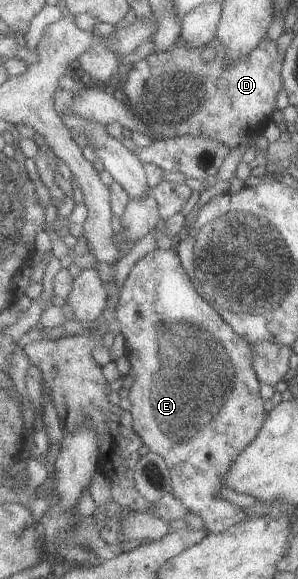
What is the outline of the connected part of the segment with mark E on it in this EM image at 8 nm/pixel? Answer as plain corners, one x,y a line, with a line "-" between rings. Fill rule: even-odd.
176,247
153,250
133,266
132,272
121,290
117,318
119,319
121,333
126,338
126,356
131,362
130,375
135,379
129,390
128,398
133,402
130,412
133,414
136,432
144,439
150,450
161,454
167,460
173,476
173,493
192,512
202,516
210,532
226,533
228,529
244,522
249,516
244,507
235,505
226,498
225,476
229,473
237,458
259,437
263,426
267,424
270,413
266,410
266,401
260,393
263,382
255,369
254,346
247,338
238,334
236,329
223,317
223,314
220,314
220,311
207,298
204,298
203,294
200,294

